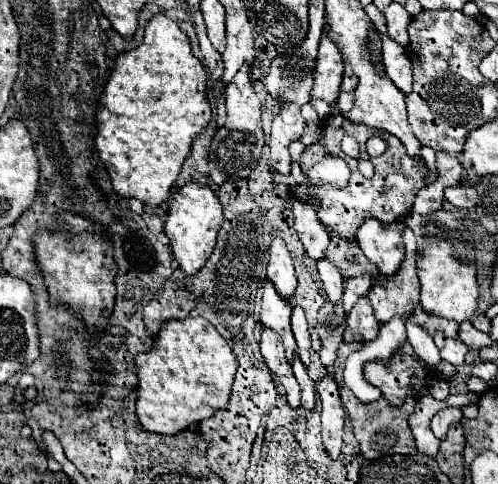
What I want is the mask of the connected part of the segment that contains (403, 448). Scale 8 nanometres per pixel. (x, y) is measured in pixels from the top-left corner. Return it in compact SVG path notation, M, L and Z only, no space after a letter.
M361 342L342 343L340 349L338 349L338 359L334 363L334 379L338 383L338 391L340 391L340 399L344 403L344 407L348 409L348 415L352 419L352 425L354 425L354 435L356 435L356 441L360 445L360 455L364 459L378 459L378 457L384 457L384 455L408 455L408 453L414 453L414 437L410 435L410 427L408 427L408 417L412 415L414 411L414 405L416 405L416 395L408 395L408 399L404 401L404 405L396 407L396 405L390 405L388 401L376 401L376 403L360 403L352 391L348 391L348 387L344 385L342 381L342 367L348 359L348 353L358 350L362 346Z

